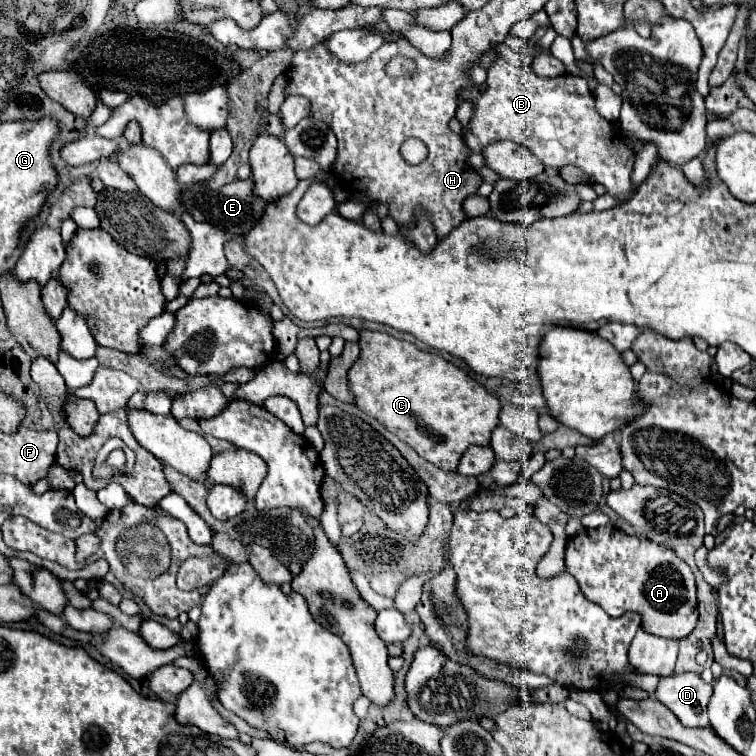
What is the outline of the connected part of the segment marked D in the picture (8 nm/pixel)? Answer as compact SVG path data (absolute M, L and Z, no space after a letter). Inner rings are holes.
M674 674L660 678L656 698L666 704L684 726L708 726L708 700L712 684L706 684L698 674Z

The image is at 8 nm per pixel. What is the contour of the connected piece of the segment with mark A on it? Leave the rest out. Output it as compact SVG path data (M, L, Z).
M606 524L596 530L582 530L568 540L566 568L578 580L584 596L602 606L612 618L636 612L646 632L672 640L686 638L696 628L698 602L694 574L666 544L658 544L640 534L628 536L620 528Z

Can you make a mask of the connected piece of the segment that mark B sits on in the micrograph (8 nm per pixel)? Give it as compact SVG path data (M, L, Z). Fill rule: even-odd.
M498 56L494 64L488 68L486 84L488 86L484 94L474 102L476 110L464 134L464 140L470 146L470 150L482 152L488 144L500 140L512 140L530 148L546 166L562 168L574 164L582 168L584 172L596 176L596 180L606 186L608 194L626 194L626 196L634 194L630 184L630 174L632 174L632 160L636 160L636 154L624 146L616 128L598 116L584 78L574 78L568 74L558 78L544 78L534 74L532 66L514 66L506 62L502 56Z

